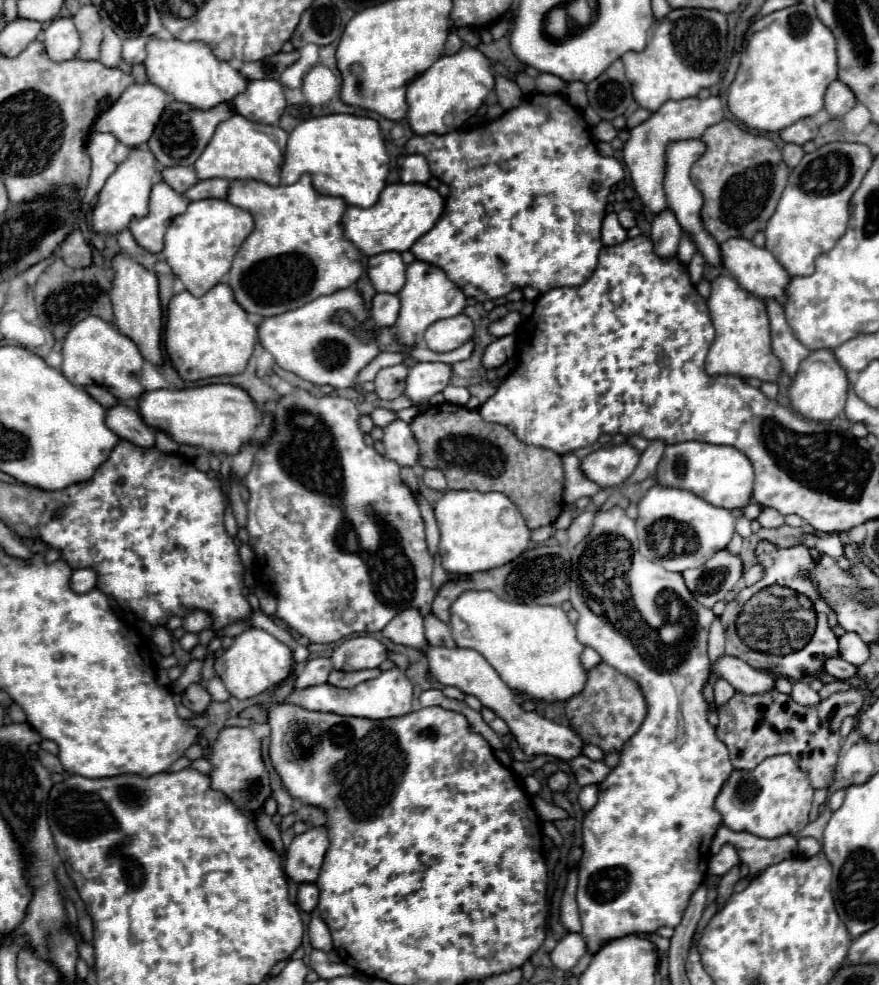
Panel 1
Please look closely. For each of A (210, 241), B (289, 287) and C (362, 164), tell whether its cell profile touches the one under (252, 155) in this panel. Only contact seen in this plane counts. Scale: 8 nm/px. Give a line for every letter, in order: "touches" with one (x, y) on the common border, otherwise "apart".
A: apart
B: touches (256, 180)
C: touches (283, 158)

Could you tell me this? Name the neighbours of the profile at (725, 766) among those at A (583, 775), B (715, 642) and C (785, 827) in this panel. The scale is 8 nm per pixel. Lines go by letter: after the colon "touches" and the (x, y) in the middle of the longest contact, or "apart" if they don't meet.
A: touches (604, 778)
B: touches (707, 639)
C: touches (717, 796)

